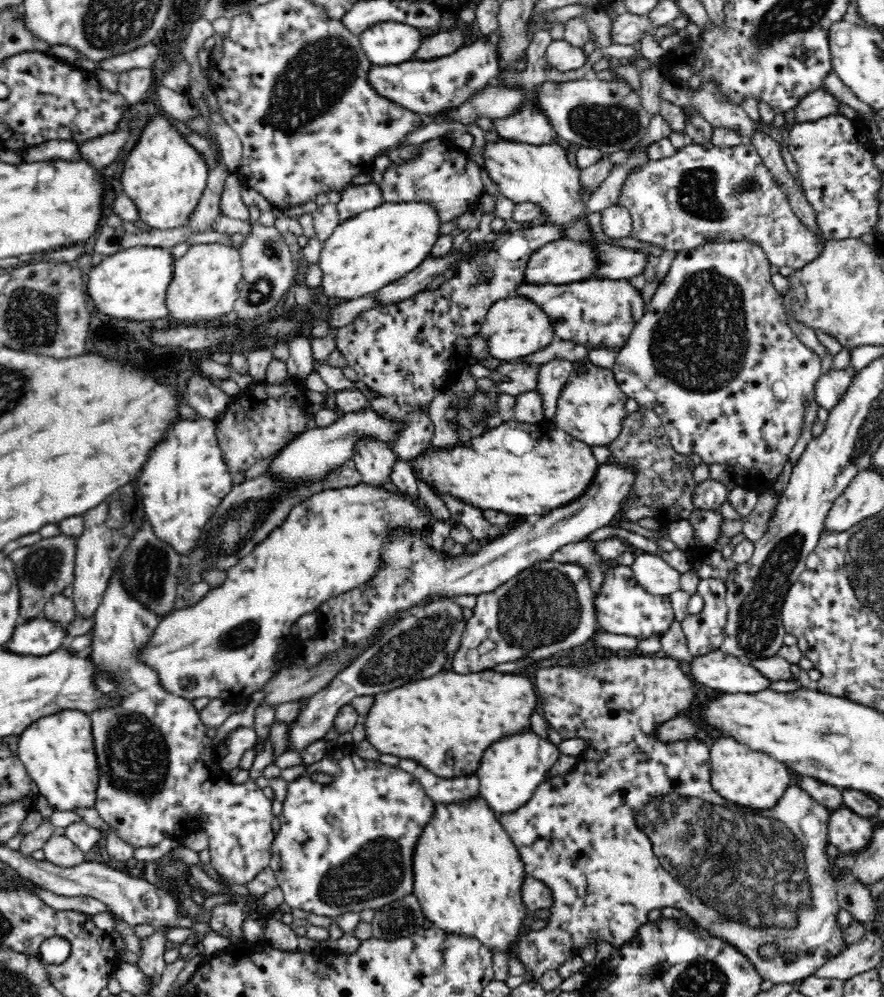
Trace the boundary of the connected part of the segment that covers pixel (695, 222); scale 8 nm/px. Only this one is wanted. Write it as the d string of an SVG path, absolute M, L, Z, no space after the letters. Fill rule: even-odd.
M746 140L733 147L718 147L711 141L697 144L688 141L676 154L668 158L649 160L644 166L638 166L620 190L618 204L628 209L633 220L631 237L646 244L654 244L664 250L692 250L708 242L755 242L768 257L772 266L786 266L794 270L801 269L823 251L826 238L815 234L803 225L788 203L786 191L780 187L772 171L764 167L762 157L756 147Z

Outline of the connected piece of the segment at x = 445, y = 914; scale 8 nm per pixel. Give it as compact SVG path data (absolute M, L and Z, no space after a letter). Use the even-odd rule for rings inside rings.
M476 795L454 804L436 803L432 820L424 826L424 832L416 842L412 866L413 893L424 917L433 926L456 936L476 938L489 950L500 950L514 956L518 937L528 930L523 920L532 914L521 897L522 882L527 877L524 868L519 851L484 797Z

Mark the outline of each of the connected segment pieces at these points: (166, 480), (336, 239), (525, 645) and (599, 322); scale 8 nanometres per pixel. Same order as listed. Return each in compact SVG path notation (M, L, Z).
M180 418L172 426L164 444L156 446L138 478L138 488L143 494L144 510L154 534L171 544L181 556L188 556L204 528L220 506L222 498L235 485L229 467L224 463L222 449L216 440L213 419Z
M383 201L380 206L365 210L339 223L331 236L323 242L318 263L323 272L320 285L323 293L333 302L341 302L377 292L418 268L430 256L430 250L438 238L440 238L440 215L432 203Z
M552 559L537 562L534 566L520 571L520 574L510 578L496 590L479 594L477 597L478 602L473 609L473 615L465 624L459 649L451 663L452 671L456 673L468 674L492 669L498 664L512 662L518 658L550 658L558 652L568 652L584 644L598 630L590 577L578 563L561 563Z
M594 278L563 285L524 282L517 286L515 294L532 299L547 314L557 337L582 344L589 352L596 348L620 350L643 317L645 306L641 291L629 279Z

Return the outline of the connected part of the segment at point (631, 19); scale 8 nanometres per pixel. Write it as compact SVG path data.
M623 13L612 20L612 43L633 44L638 42L646 32L653 34L656 27L648 15Z

